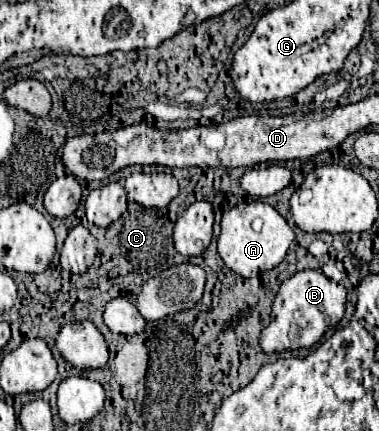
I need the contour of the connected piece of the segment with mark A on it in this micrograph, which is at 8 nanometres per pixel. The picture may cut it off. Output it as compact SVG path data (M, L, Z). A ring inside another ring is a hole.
M241 202L221 218L221 234L217 238L217 250L227 268L235 274L249 278L255 272L265 272L285 258L295 234L287 220L269 204L263 202Z

